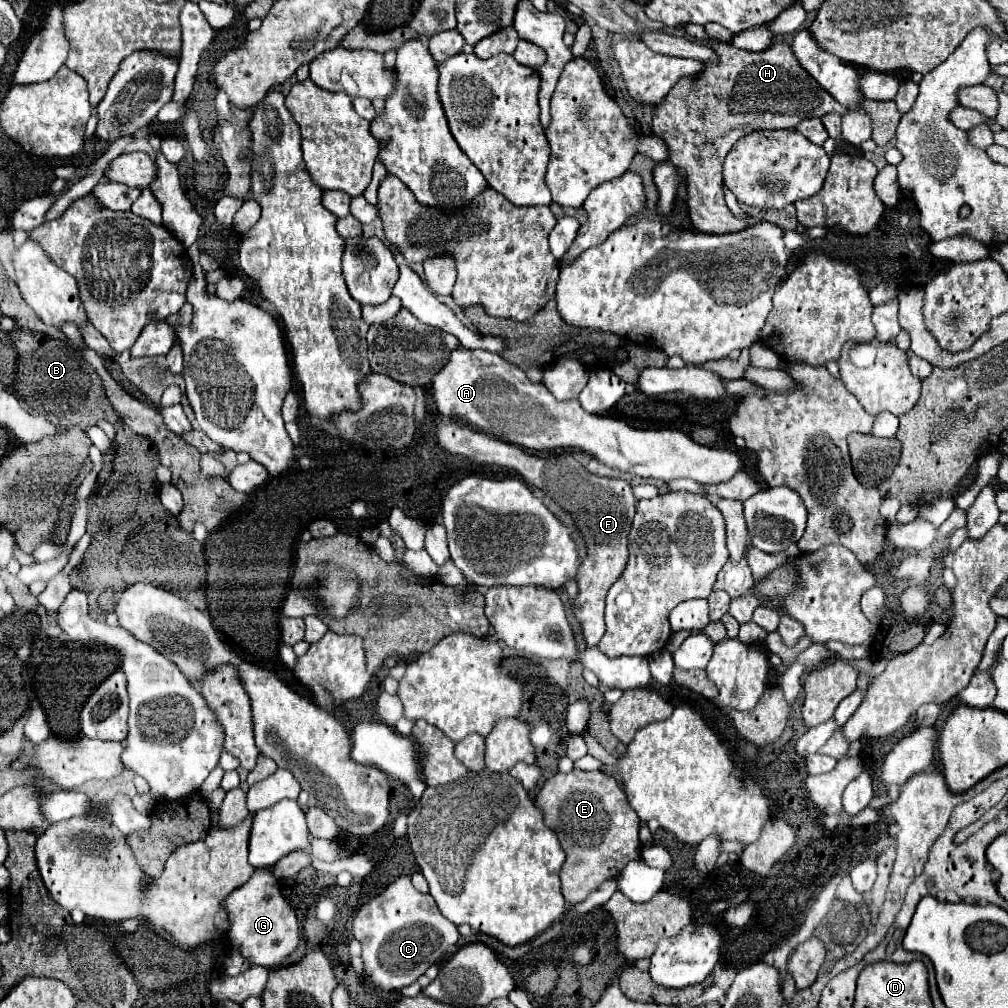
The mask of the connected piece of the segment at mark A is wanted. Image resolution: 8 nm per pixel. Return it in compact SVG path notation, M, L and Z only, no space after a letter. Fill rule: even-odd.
M453 350L449 362L433 378L433 398L443 416L459 418L509 444L527 450L579 448L611 468L641 478L659 478L663 482L691 478L701 484L719 484L741 470L735 452L701 446L679 430L631 428L623 420L585 412L577 400L561 402L545 384L533 384L519 366L491 352Z

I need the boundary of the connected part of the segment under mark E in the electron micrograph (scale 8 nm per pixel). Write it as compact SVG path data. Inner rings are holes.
M557 772L535 796L535 806L543 812L543 822L557 834L567 854L559 876L561 892L569 904L585 900L599 884L617 878L627 862L641 856L639 816L629 806L623 788L605 772Z

